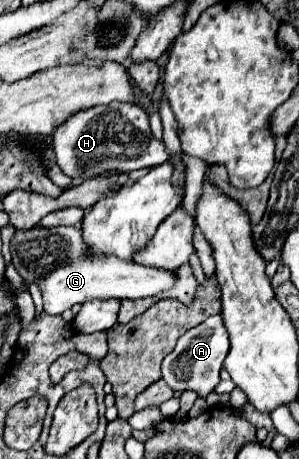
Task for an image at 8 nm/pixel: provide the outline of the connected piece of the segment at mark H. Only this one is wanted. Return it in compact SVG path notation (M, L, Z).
M122 101L96 105L66 119L54 131L54 151L58 167L72 179L90 179L110 169L130 173L134 169L162 165L170 157L164 143L154 139L146 111Z

